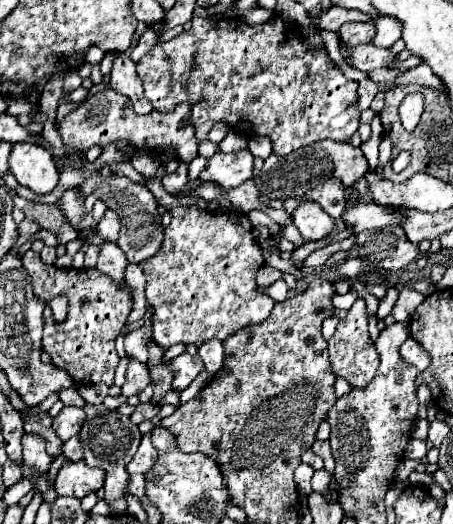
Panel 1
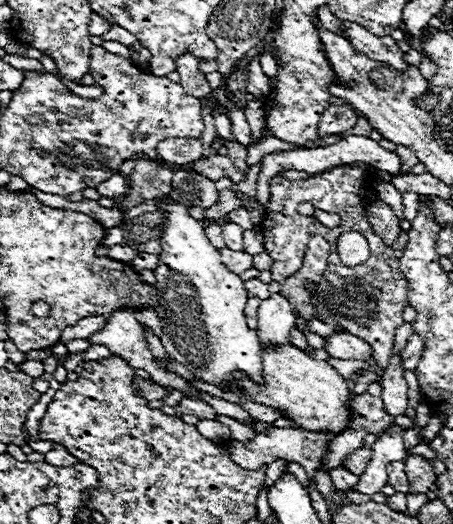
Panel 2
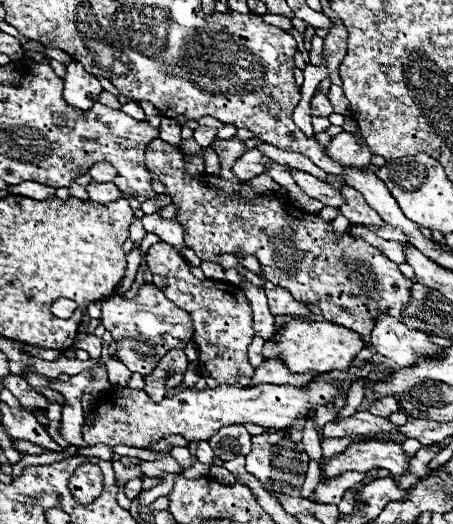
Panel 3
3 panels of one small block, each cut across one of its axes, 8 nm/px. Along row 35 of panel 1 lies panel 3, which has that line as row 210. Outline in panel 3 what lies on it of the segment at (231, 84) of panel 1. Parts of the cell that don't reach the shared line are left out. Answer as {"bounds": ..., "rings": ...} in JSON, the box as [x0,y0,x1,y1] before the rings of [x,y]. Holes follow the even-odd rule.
{"bounds":[146,138,412,346],"rings":[[[156,138],[152,140],[152,150],[146,150],[146,168],[152,172],[154,178],[164,182],[166,194],[172,198],[172,204],[178,204],[180,208],[176,220],[184,226],[184,242],[188,248],[192,248],[202,260],[212,262],[216,262],[218,254],[236,254],[238,250],[242,250],[242,256],[254,254],[260,262],[266,280],[286,288],[298,302],[322,304],[322,316],[326,320],[362,334],[368,346],[368,334],[372,332],[378,314],[390,314],[396,320],[402,320],[402,310],[410,300],[412,282],[398,270],[398,264],[388,260],[380,250],[366,244],[364,240],[352,238],[348,232],[340,240],[336,240],[330,222],[320,220],[316,214],[302,214],[288,200],[256,194],[250,186],[246,186],[246,180],[236,178],[232,174],[232,164],[238,156],[246,152],[244,140],[214,140],[212,146],[220,156],[220,176],[204,174],[202,178],[188,176],[184,172],[184,154],[176,146],[170,146],[168,142]]]}

